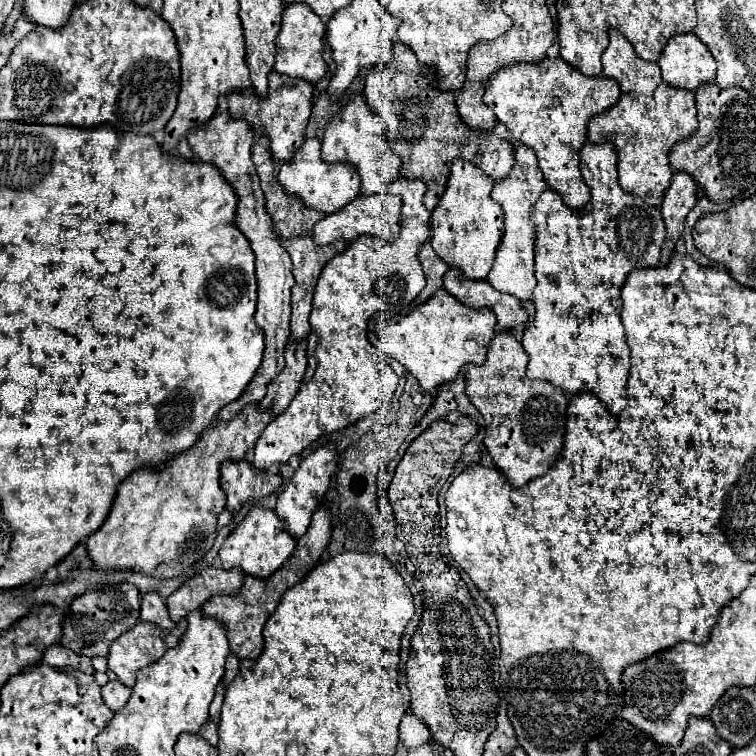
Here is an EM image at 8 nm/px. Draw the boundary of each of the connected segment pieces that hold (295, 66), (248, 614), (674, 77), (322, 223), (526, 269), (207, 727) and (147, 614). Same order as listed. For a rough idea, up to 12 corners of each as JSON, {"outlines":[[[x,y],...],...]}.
{"outlines":[[[287,4],[275,72],[317,82],[325,24],[307,4]],[[321,504],[293,554],[237,594],[215,594],[205,614],[225,622],[239,658],[261,654],[263,626],[283,594],[321,560],[331,510]],[[695,34],[673,36],[657,60],[663,80],[695,90],[715,60]],[[357,196],[313,228],[317,244],[395,240],[401,198]],[[515,146],[515,164],[495,182],[505,210],[503,244],[487,282],[499,292],[533,300],[529,214],[547,188],[531,148]],[[211,718],[197,734],[213,746],[217,744],[217,724]],[[157,592],[141,596],[141,620],[173,628],[167,606]]]}

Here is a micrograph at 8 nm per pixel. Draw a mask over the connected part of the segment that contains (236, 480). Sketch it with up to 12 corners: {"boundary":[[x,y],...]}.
{"boundary":[[227,460],[221,488],[227,508],[273,494],[281,474]]}

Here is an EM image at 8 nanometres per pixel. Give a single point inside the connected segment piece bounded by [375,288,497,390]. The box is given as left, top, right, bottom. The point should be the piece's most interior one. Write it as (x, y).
(438, 338)

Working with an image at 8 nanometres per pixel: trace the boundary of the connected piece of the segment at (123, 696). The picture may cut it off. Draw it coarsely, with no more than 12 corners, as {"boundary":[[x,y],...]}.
{"boundary":[[109,680],[101,688],[105,706],[115,712],[129,700],[131,688]]}

